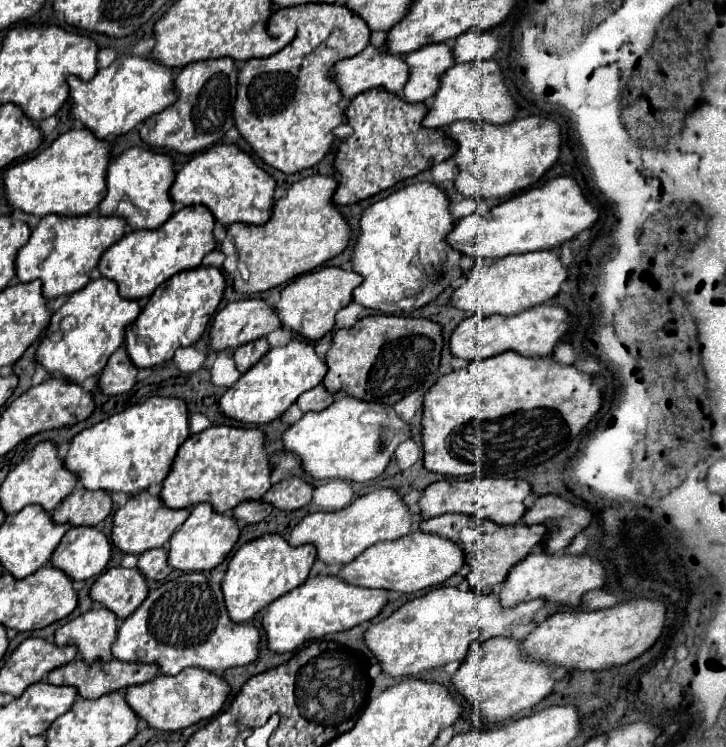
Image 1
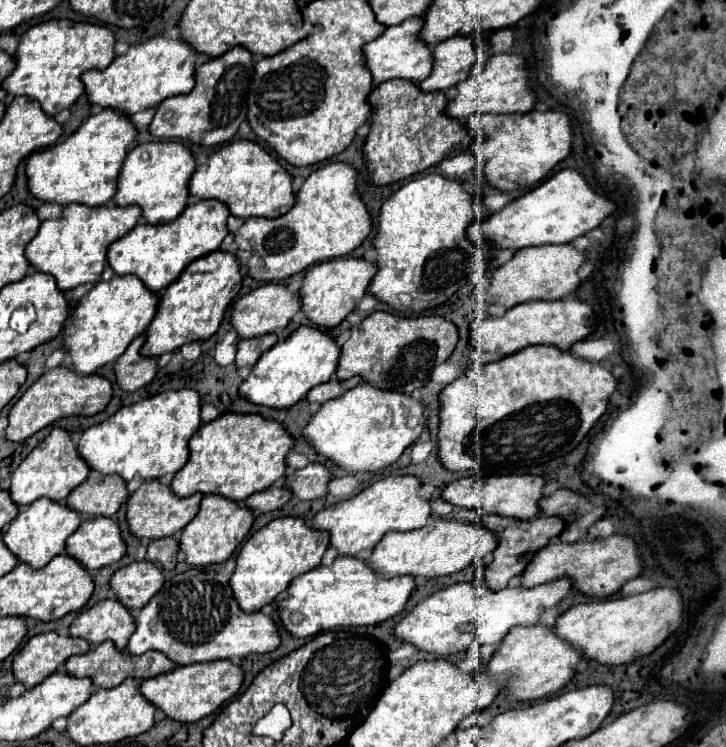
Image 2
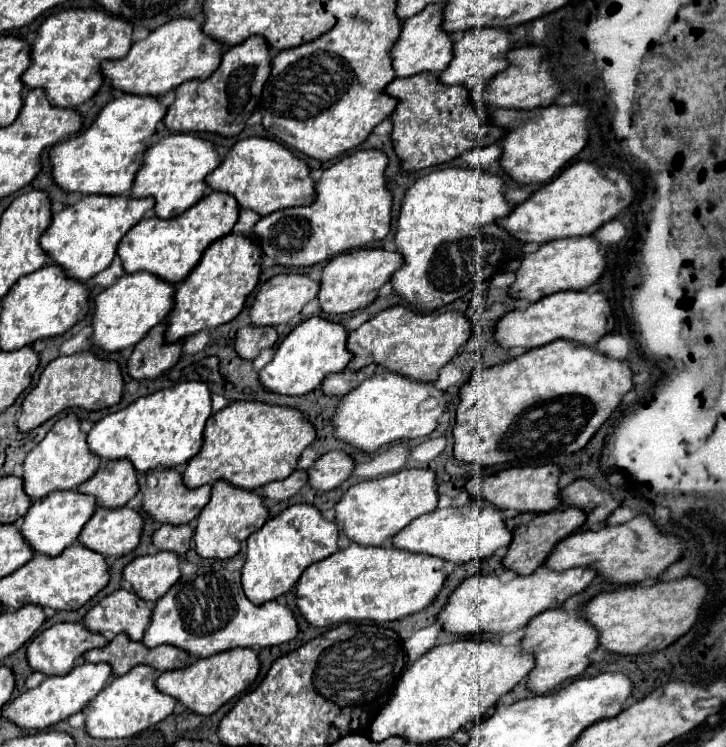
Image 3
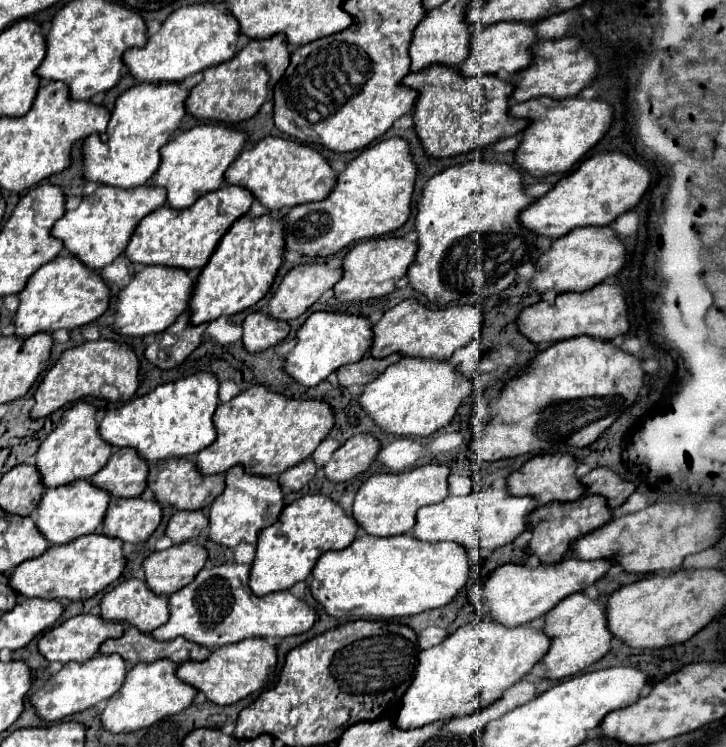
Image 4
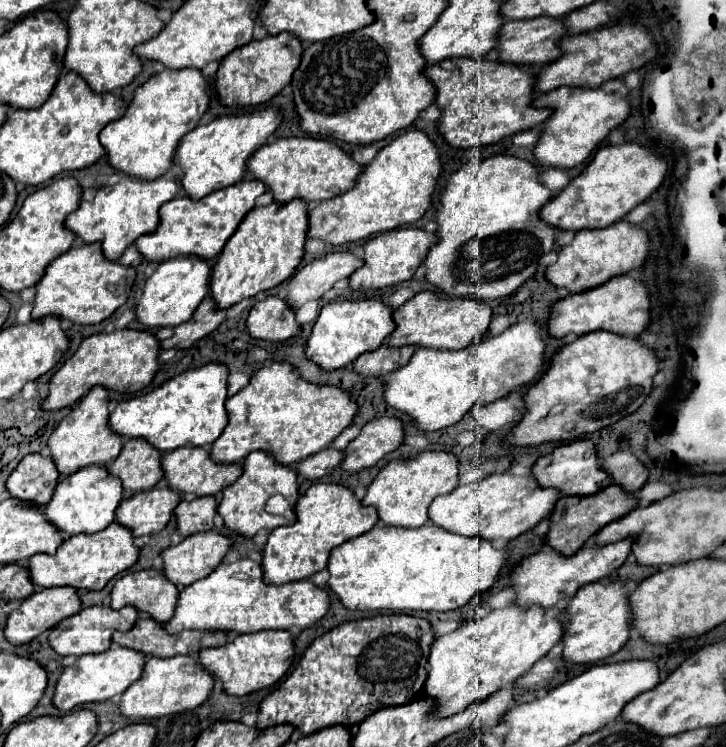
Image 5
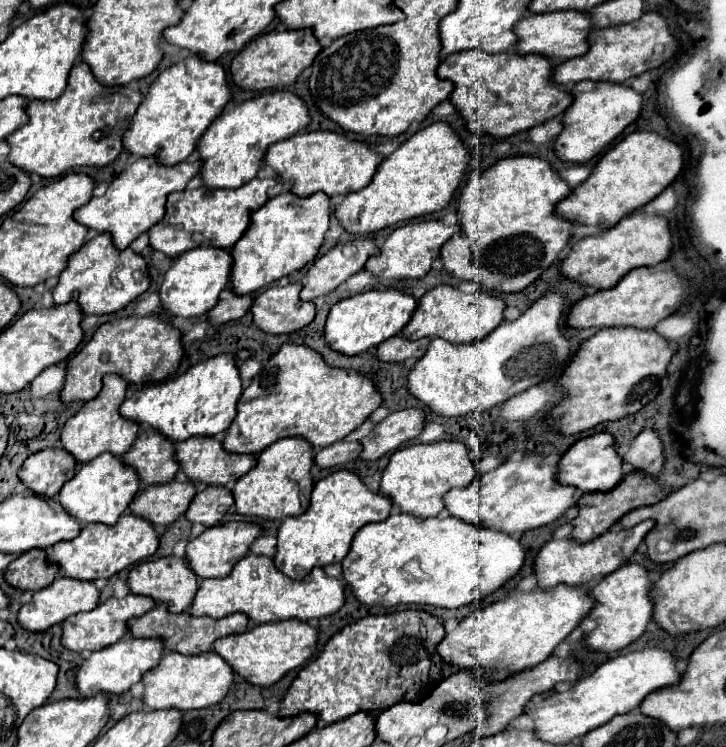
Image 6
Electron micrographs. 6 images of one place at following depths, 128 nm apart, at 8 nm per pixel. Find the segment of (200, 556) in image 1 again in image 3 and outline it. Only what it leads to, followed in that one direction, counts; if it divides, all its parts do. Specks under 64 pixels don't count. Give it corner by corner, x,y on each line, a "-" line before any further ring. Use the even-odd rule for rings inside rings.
218,480
212,486
212,498
204,506
204,510
198,516
194,536
196,536
196,552
202,558
230,558
242,550
242,544
256,530
264,526
268,520
268,508
264,496
256,490
244,490
238,486
232,486
226,480

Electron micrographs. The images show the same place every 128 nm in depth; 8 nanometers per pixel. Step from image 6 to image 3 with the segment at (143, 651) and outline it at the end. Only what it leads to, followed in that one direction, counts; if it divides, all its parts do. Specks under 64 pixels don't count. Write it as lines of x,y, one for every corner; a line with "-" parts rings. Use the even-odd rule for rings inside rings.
80,662
72,672
62,676
48,676
38,688
30,688
22,692
18,698
8,702
4,706
4,716
8,716
14,724
26,730
44,730
48,726
54,726
60,720
66,720
68,716
80,712
92,698
96,698
102,688
108,684
112,676
112,666
106,662

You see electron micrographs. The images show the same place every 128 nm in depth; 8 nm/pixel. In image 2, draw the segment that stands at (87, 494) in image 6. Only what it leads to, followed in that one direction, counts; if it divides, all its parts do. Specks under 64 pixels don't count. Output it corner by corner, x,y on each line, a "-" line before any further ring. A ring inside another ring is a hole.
36,500
36,504
22,508
20,514
12,520
10,528
4,534
4,542
20,560
30,564
32,568
42,568
54,556
66,550
66,540
80,526
80,522
82,522
80,512
72,510
70,506
62,502
52,504
52,500

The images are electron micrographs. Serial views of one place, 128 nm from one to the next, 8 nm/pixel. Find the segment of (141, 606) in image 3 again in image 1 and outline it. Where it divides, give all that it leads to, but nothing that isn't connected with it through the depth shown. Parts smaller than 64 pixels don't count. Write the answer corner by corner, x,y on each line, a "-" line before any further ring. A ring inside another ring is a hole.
100,606
58,628
54,642
62,646
76,644
80,656
88,662
92,662
94,658
112,660
112,644
116,642
116,632
116,614

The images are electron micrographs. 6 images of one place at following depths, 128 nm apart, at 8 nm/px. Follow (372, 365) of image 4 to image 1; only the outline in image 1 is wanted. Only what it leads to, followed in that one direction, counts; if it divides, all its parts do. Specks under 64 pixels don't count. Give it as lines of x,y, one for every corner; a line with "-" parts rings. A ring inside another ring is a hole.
318,384
316,388
304,392
304,394
296,400
296,404
300,406
302,412
310,412
310,410
328,408
328,404
332,404
336,398
338,398
338,394
332,394
332,392
328,392
322,384

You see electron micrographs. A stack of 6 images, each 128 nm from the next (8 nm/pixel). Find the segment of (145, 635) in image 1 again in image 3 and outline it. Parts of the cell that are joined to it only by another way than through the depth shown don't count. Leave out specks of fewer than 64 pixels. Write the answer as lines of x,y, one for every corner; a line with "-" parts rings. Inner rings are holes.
186,562
182,566
182,578
156,602
142,642
148,648
172,644
196,658
206,658
236,646
268,648
294,640
298,634
294,612
276,600
260,606
248,602
240,588
240,576
240,572
230,572
224,566
204,570
204,566

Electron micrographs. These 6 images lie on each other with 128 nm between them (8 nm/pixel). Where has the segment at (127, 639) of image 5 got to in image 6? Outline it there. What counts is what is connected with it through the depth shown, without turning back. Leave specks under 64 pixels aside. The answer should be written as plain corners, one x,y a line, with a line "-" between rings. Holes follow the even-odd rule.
158,604
150,612
138,616
138,618
132,618
128,622
130,632
136,638
156,638
156,636
160,636
166,642
166,650
176,650
176,652
182,652
182,654
208,652
208,650
212,650
214,640
218,640
222,636
246,632
248,624
250,624
250,620
242,612
236,612
232,616
224,616
224,620
212,620
210,616
188,616
186,612
172,614
172,612
168,612
168,604

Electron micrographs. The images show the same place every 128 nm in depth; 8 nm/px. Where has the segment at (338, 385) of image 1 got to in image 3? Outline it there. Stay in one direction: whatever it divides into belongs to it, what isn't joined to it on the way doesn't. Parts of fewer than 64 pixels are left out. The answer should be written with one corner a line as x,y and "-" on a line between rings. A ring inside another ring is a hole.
392,306
376,314
372,320
364,322
348,336
348,350
354,354
348,368
360,370
374,362
414,380
434,382
440,368
454,358
454,354
470,336
472,320
468,314
456,310
442,314
416,314
406,306

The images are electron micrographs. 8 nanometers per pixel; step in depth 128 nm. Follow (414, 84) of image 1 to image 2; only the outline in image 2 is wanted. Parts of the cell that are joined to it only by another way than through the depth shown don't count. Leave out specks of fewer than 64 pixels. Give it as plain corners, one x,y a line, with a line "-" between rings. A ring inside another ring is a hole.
454,36
436,44
432,50
436,62
432,74
420,82
424,92
454,88
460,80
468,78
472,64
478,64
488,56
488,44
482,46
474,36

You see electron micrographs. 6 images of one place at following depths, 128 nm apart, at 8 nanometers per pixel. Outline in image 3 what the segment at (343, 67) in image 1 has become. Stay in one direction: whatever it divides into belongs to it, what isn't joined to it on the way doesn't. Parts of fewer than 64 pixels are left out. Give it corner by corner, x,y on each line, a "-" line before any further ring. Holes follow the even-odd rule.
428,4
418,16
412,16
404,20
402,24
402,34
396,46
392,48
392,66
396,70
398,78
404,76
414,76
420,72
444,72
452,60
452,34
444,32
442,28
444,22
444,6
442,4

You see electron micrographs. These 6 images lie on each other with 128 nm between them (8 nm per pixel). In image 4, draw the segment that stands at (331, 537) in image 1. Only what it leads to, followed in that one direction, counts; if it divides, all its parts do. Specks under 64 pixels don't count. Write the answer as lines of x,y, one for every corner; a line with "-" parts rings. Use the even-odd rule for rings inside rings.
426,464
406,472
388,472
370,476
356,492
352,516
372,536
408,534
416,524
416,512
420,506
442,502
448,496
450,468
446,464

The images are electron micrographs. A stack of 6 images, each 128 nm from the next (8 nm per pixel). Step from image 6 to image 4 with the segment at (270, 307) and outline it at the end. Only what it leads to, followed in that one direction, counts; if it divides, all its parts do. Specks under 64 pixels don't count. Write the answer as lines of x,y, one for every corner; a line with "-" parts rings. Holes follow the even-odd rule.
252,312
246,316
242,330
244,330
244,336
242,336
244,348
250,352
260,352
280,344
288,336
290,324
272,320
268,312

